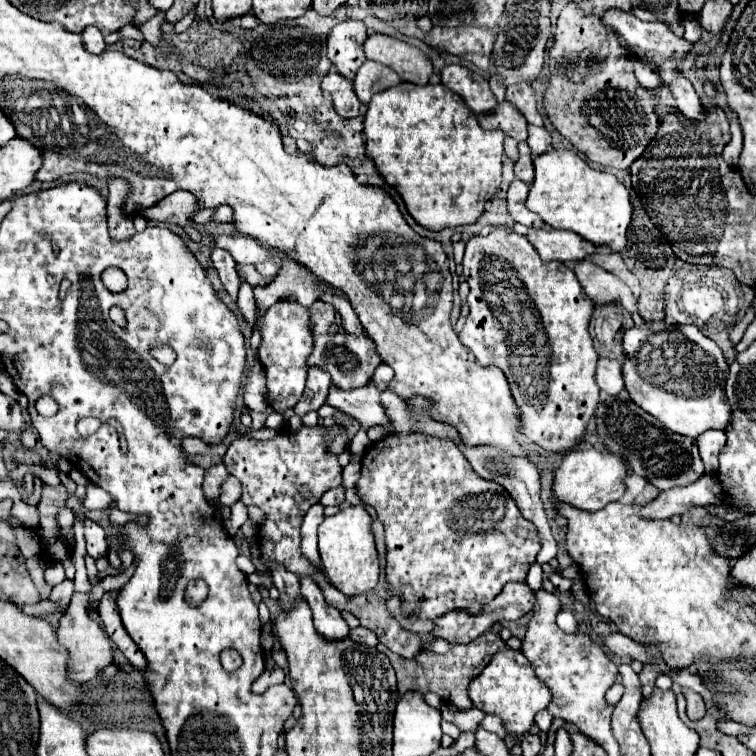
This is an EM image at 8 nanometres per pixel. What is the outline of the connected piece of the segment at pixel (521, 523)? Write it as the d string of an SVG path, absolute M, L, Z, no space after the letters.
M388 434L368 448L368 456L362 456L362 476L356 482L356 492L362 502L376 510L378 520L384 524L388 548L386 586L390 594L400 596L408 616L416 614L422 620L434 620L448 610L468 608L472 602L486 604L502 592L504 584L524 582L540 550L536 526L520 516L516 502L504 488L476 476L452 440Z

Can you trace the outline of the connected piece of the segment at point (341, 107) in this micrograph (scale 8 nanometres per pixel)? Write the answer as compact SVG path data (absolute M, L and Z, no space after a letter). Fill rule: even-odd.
M332 70L330 74L324 76L322 90L332 96L334 110L342 118L356 118L356 116L364 116L366 114L366 106L354 94L352 84L348 80L344 80L344 76L340 76L338 72Z

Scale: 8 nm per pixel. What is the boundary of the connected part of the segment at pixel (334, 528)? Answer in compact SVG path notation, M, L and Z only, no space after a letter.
M358 504L358 506L348 506L330 518L324 518L324 522L318 528L320 560L324 566L322 570L328 576L328 580L346 596L370 592L378 584L380 566L378 566L378 552L374 546L370 524L372 524L370 514L362 504Z

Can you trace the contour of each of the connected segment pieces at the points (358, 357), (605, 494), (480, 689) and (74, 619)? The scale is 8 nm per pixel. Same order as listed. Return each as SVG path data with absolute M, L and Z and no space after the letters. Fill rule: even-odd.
M316 300L310 306L310 328L312 328L314 348L312 348L312 354L308 356L308 366L316 366L316 368L328 372L332 376L334 386L346 388L346 390L356 390L356 388L362 388L368 384L374 370L380 366L380 358L376 356L376 348L372 346L372 340L368 340L366 334L362 334L358 338L352 334L346 334L346 332L330 334L328 328L332 326L334 314L336 314L334 306L326 304L322 300Z
M596 448L568 452L562 464L554 472L552 500L556 500L556 504L564 502L586 512L598 512L606 504L620 500L620 496L626 490L626 484L624 484L626 472L628 472L626 462L616 454L604 454Z
M508 646L500 648L500 652L492 656L482 674L468 684L468 696L478 710L498 716L504 724L506 734L514 738L528 734L534 724L536 712L544 710L550 704L550 690L540 684L540 680L536 680L534 668L528 658L520 650L510 650Z
M74 594L72 596L72 602L68 606L68 610L62 614L60 622L58 622L58 630L56 630L56 636L60 640L60 644L68 650L68 678L76 684L84 684L92 678L96 678L104 666L108 666L114 658L114 652L110 648L110 642L108 638L104 636L104 630L88 616L86 612L86 600L88 596L86 594Z

